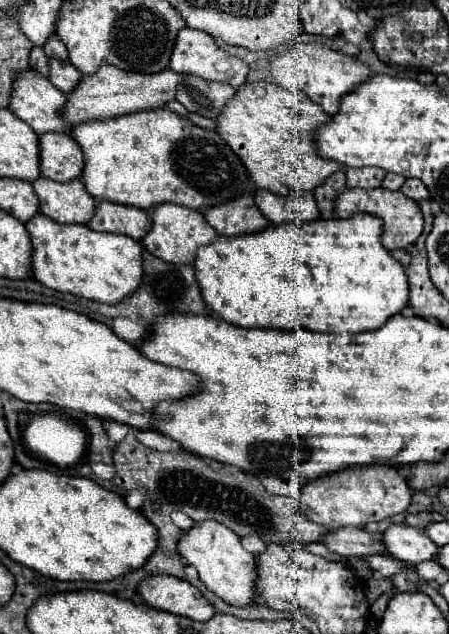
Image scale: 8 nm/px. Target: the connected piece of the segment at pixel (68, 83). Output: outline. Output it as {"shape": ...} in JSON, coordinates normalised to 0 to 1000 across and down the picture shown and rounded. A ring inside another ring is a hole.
{"shape":[[[107,91],[107,126],[134,142],[134,145],[156,145],[174,126],[178,126],[178,114],[156,101],[156,98],[134,98],[120,91]]]}

